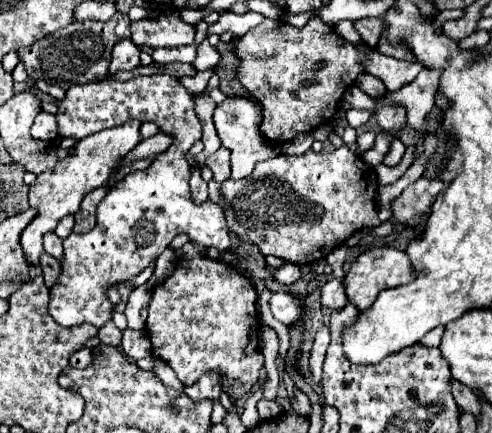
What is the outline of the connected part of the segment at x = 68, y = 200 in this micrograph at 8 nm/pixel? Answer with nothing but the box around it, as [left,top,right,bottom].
[22,120,142,266]

